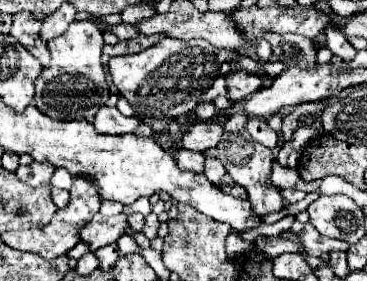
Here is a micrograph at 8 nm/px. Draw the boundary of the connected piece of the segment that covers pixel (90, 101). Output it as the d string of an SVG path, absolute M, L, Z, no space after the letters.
M92 20L72 22L68 30L52 40L48 48L52 54L50 68L44 68L36 80L36 108L56 120L92 120L94 114L110 98L110 88L106 82L106 70L100 62L104 46L104 34Z

